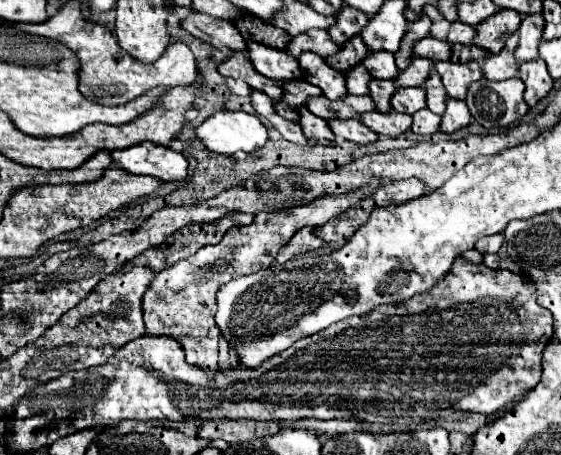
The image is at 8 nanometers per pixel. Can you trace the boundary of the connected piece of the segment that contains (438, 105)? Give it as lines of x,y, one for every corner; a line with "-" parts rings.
431,72
431,76
427,78
427,84
423,88
427,92
427,108
431,112
435,112
435,114
443,114
447,92
445,92
443,84
439,86
439,74
437,72

